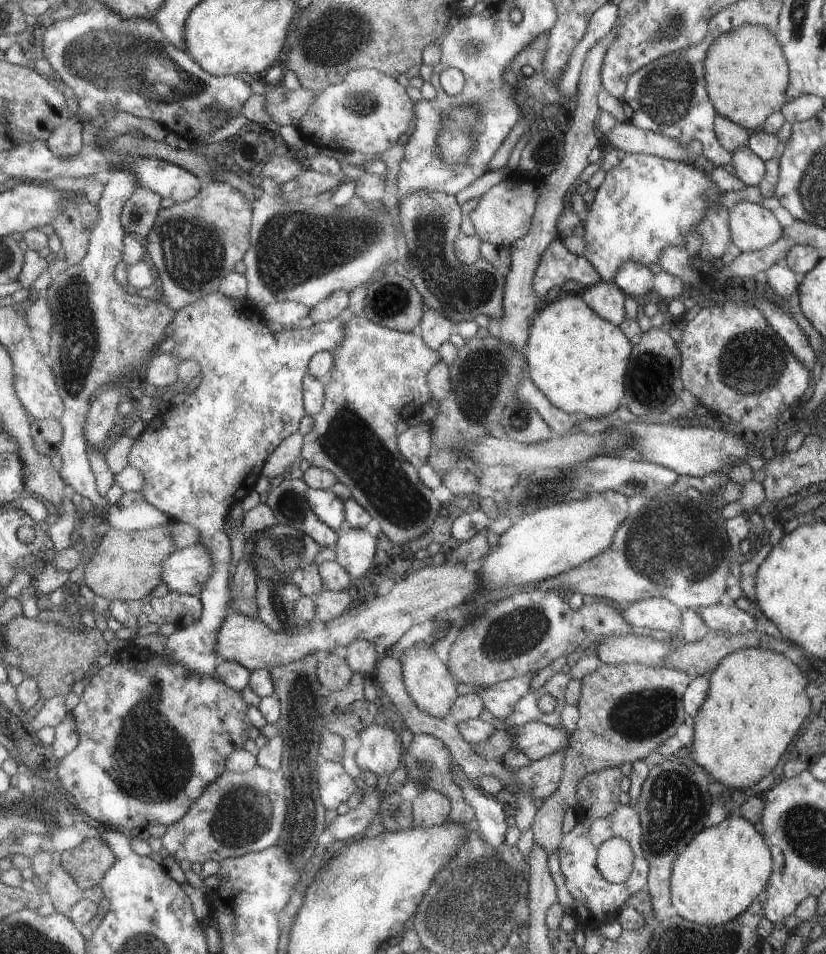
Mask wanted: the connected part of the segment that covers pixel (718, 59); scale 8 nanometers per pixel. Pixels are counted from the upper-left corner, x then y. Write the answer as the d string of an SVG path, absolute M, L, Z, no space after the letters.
M745 24L717 36L709 44L703 73L708 96L717 112L715 135L731 154L748 144L748 130L761 129L766 118L781 110L786 102L789 66L776 35L762 25Z

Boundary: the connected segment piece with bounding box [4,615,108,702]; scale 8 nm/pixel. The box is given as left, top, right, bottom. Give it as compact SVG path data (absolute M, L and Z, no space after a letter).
M20 615L5 626L4 640L10 650L19 654L25 678L34 677L41 686L41 695L48 702L51 698L70 694L82 678L88 677L92 665L108 652L108 642L97 627L72 632L56 622L43 622L39 618Z

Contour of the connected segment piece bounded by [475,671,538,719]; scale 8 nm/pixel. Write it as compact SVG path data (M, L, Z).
M528 673L507 681L497 682L489 687L478 688L476 694L483 700L485 708L496 718L504 719L513 714L517 702L530 690L531 680L538 674Z

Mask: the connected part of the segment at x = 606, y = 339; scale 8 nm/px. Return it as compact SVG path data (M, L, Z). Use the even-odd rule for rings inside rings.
M567 293L562 296L558 296L557 299L543 306L536 314L535 318L531 322L531 327L529 330L529 340L527 342L527 347L523 354L526 357L527 370L529 371L529 377L532 382L538 387L540 392L544 393L544 396L559 409L566 411L567 413L574 414L584 414L588 418L600 418L601 416L606 416L609 413L615 411L620 405L620 400L624 396L624 377L625 370L628 366L628 359L630 358L630 353L633 344L626 338L626 335L620 330L619 326L612 324L610 321L604 320L601 316L598 316L584 301L580 293Z

